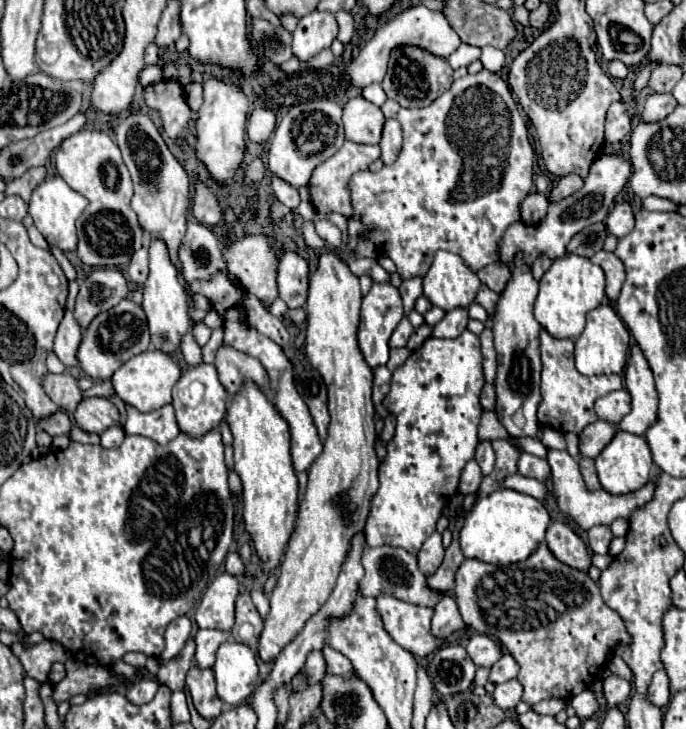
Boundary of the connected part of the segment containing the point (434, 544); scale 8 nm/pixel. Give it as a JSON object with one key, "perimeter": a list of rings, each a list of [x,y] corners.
{"perimeter":[[[432,533],[432,535],[424,541],[424,545],[422,545],[420,553],[418,553],[418,569],[420,569],[426,577],[430,577],[430,575],[436,573],[436,569],[442,565],[442,561],[444,561],[442,535],[440,535],[440,533]]]}

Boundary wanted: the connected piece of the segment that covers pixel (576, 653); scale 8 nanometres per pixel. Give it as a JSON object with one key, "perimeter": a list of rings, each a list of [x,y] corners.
{"perimeter":[[[540,543],[540,547],[526,561],[506,567],[490,565],[478,559],[466,559],[456,573],[454,595],[464,623],[478,633],[498,637],[508,653],[518,661],[518,681],[524,687],[522,699],[530,705],[552,697],[572,699],[574,695],[590,689],[592,675],[598,675],[598,671],[614,655],[616,647],[630,645],[632,641],[620,615],[602,601],[598,583],[592,581],[586,571],[572,569],[558,561],[546,543]]]}

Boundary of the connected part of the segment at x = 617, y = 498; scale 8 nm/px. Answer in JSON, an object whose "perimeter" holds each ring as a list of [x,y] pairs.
{"perimeter":[[[550,451],[548,463],[552,469],[550,481],[554,487],[554,497],[556,497],[560,511],[566,513],[568,517],[572,517],[582,529],[588,529],[592,525],[610,525],[618,517],[628,517],[632,513],[632,507],[640,507],[640,503],[644,503],[644,499],[648,499],[648,495],[652,495],[652,481],[648,485],[644,485],[642,489],[626,493],[626,495],[612,495],[604,489],[602,491],[588,491],[582,475],[580,475],[578,461],[568,451]]]}

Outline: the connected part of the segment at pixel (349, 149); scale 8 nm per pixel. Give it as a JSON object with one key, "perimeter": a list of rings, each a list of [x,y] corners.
{"perimeter":[[[346,141],[336,155],[332,155],[324,163],[320,163],[316,167],[316,171],[312,173],[312,179],[310,179],[310,185],[308,185],[316,211],[320,211],[320,213],[336,211],[336,213],[342,213],[342,215],[350,217],[354,213],[354,209],[352,209],[352,201],[350,201],[348,181],[356,171],[368,169],[368,165],[372,161],[376,161],[378,157],[380,157],[380,147],[378,145],[360,145],[360,143]]]}

